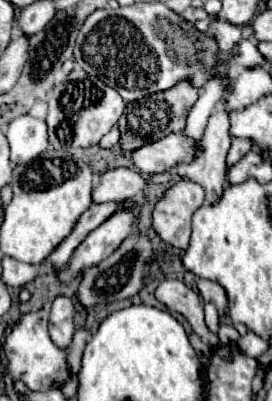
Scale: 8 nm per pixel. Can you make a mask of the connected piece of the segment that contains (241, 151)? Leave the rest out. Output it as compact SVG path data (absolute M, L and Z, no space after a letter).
M233 139L229 155L227 155L227 167L233 167L235 163L239 163L239 159L243 159L243 155L247 155L247 151L253 149L253 143L247 139Z

